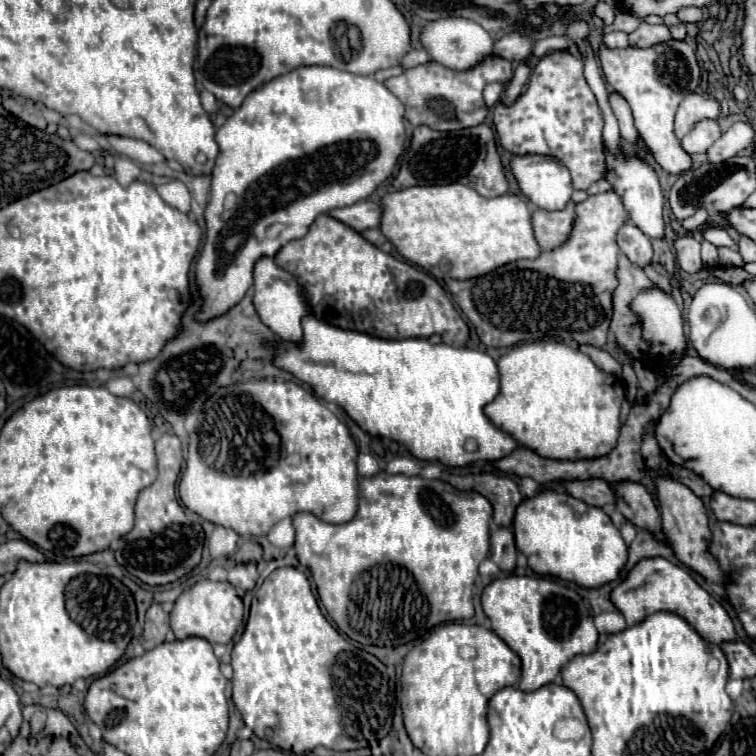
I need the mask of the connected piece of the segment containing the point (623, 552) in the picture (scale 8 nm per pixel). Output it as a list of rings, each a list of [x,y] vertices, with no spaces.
[[[545,490],[535,498],[523,500],[515,512],[513,530],[517,550],[527,556],[535,574],[557,576],[581,588],[599,588],[613,582],[627,564],[627,544],[611,518],[567,492]]]

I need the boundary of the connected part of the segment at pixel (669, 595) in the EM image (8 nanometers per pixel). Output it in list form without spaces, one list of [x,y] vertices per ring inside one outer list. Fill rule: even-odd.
[[[665,558],[641,560],[611,592],[611,602],[621,610],[629,626],[641,622],[649,614],[665,610],[683,616],[683,620],[687,620],[687,624],[691,624],[691,628],[695,628],[695,632],[699,632],[699,636],[703,636],[703,640],[707,640],[709,644],[731,642],[737,638],[733,622],[725,608],[715,598],[711,598],[681,566],[675,566]]]

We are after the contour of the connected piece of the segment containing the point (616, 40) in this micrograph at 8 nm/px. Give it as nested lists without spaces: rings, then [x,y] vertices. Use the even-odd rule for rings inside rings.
[[[617,30],[605,34],[603,40],[609,48],[627,48],[629,46],[629,36],[625,32],[617,32]]]

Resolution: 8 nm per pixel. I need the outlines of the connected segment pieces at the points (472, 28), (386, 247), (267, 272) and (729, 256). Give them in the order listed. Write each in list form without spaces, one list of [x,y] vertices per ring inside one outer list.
[[[449,16],[443,20],[431,20],[421,30],[421,44],[431,56],[433,62],[439,62],[451,70],[467,70],[479,64],[485,56],[491,54],[493,38],[487,30],[483,30],[473,20],[463,20],[459,16]]]
[[[371,228],[371,230],[363,230],[361,232],[361,236],[367,240],[367,242],[371,242],[371,244],[375,244],[379,250],[383,250],[383,252],[391,252],[393,250],[393,246],[389,244],[389,240],[381,234],[381,230],[379,228]]]
[[[263,256],[257,260],[253,270],[253,290],[255,290],[253,304],[261,322],[267,324],[281,340],[287,340],[287,342],[301,340],[301,318],[309,312],[309,308],[301,294],[301,286],[293,278],[293,274],[279,268],[273,262],[273,258]]]
[[[719,248],[719,264],[721,266],[743,266],[743,258],[737,250]]]

